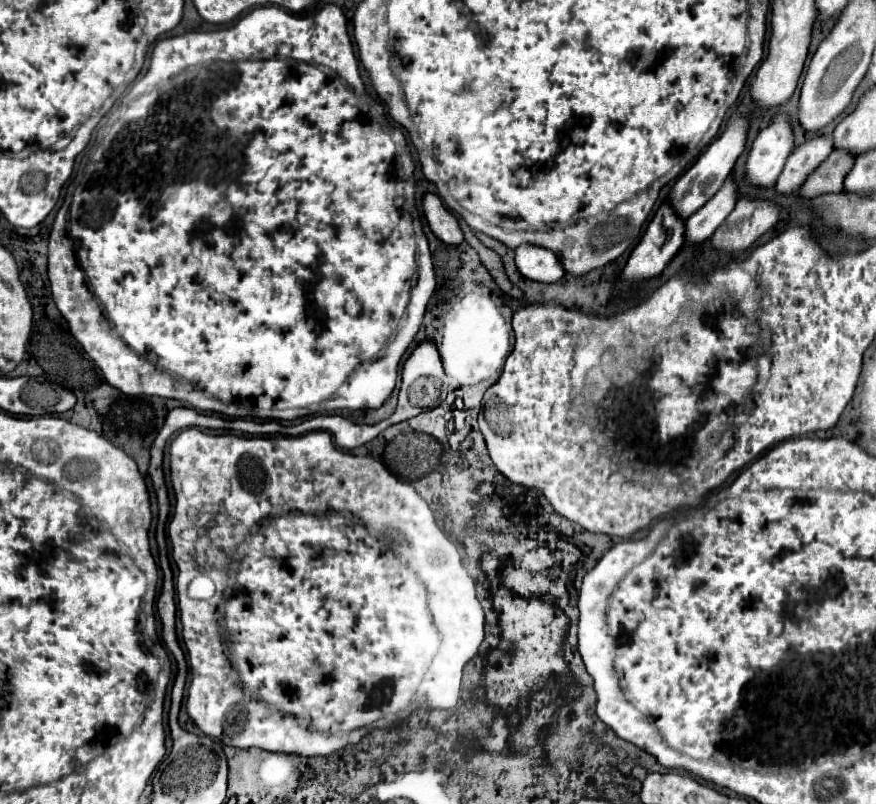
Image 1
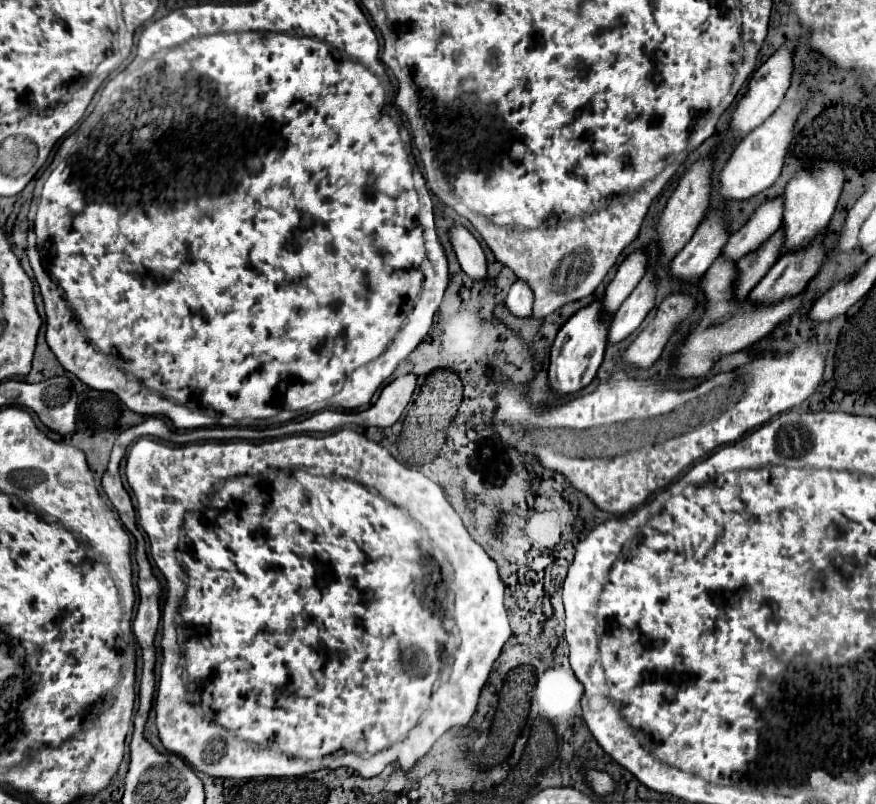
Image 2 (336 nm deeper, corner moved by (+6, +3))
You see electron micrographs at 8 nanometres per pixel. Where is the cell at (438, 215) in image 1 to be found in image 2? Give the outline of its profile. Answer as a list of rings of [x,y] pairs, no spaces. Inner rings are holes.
[[[457,224],[449,230],[449,242],[457,254],[463,272],[475,280],[483,280],[487,276],[487,262],[475,236],[465,226]]]

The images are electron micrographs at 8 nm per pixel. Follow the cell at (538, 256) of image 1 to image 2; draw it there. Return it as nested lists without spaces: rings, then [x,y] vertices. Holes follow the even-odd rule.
[[[517,280],[517,282],[511,286],[505,304],[507,304],[507,308],[509,308],[515,316],[521,316],[521,318],[531,316],[531,312],[533,312],[533,292],[531,292],[531,288],[527,286],[525,280]]]

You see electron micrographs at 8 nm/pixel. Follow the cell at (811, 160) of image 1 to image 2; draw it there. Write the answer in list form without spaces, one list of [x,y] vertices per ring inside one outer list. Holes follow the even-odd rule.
[[[777,196],[765,204],[761,204],[755,214],[749,218],[749,222],[739,230],[733,232],[727,246],[723,248],[723,254],[737,262],[743,254],[755,250],[765,242],[783,220],[783,196]]]

